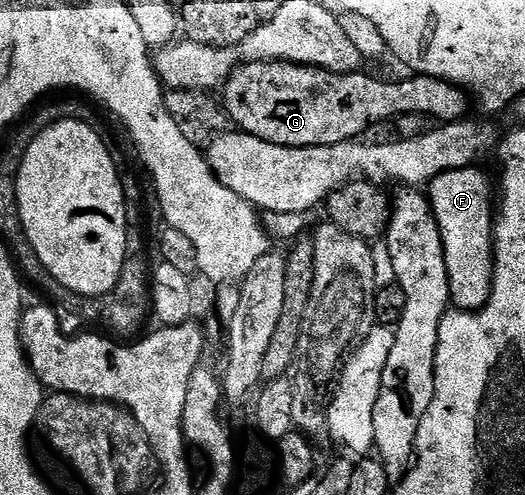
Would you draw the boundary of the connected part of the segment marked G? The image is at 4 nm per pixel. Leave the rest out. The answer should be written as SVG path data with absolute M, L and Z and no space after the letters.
M257 62L254 64L241 63L237 68L232 71L231 76L228 77L226 83L223 85L222 93L224 92L224 100L222 99L223 107L226 109L227 115L230 117L239 131L250 135L262 138L271 144L278 146L286 146L287 148L317 148L318 146L334 146L341 144L347 140L355 140L363 137L363 132L367 128L372 128L375 124L380 124L383 120L388 122L395 121L397 116L405 116L406 114L414 114L420 112L423 116L431 118L436 122L451 122L453 120L463 120L469 115L468 100L470 96L465 89L461 88L458 84L451 84L448 80L440 80L436 76L418 76L413 75L412 80L400 80L395 84L392 80L375 80L372 76L360 76L359 71L349 72L347 74L342 72L327 72L324 68L313 68L306 64L290 64L287 62Z

